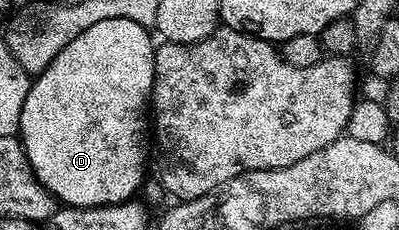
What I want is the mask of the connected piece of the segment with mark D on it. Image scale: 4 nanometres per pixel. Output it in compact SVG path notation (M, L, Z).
M111 19L99 24L93 24L81 32L75 39L69 40L57 52L55 59L37 74L31 83L31 90L25 96L25 104L21 108L19 134L23 143L23 151L36 180L44 186L53 197L64 206L80 206L93 208L94 206L112 206L118 202L132 201L142 191L147 174L147 138L149 142L149 103L153 98L155 88L155 52L156 43L151 43L152 31L146 26L137 24L137 20Z

